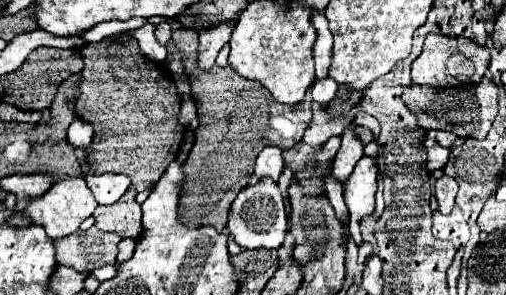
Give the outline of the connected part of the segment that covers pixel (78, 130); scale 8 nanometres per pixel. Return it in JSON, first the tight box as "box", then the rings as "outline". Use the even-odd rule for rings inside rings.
{"box":[67,118,94,173],"outline":[[[76,118],[70,124],[67,136],[68,143],[70,143],[72,147],[82,147],[86,153],[85,164],[82,166],[81,171],[88,171],[88,173],[92,173],[92,169],[90,169],[90,162],[88,161],[86,145],[91,143],[92,137],[94,136],[93,127],[89,123],[84,123],[84,121],[80,121],[80,119]]]}

